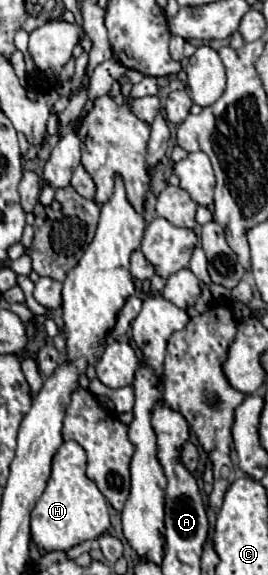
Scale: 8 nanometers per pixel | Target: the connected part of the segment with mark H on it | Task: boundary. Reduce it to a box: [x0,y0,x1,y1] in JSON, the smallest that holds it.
[31,440,109,552]

